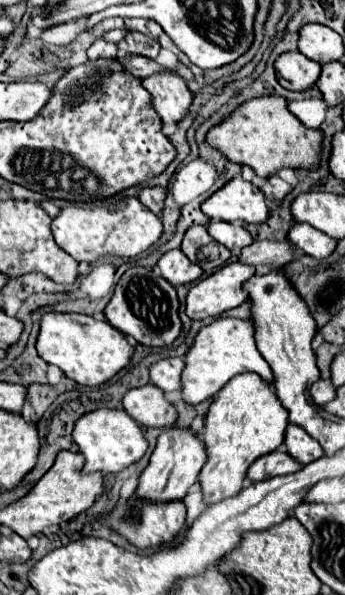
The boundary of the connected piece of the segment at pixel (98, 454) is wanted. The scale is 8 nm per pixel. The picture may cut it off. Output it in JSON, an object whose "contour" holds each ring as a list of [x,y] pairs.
{"contour":[[[98,409],[86,413],[82,419],[76,421],[74,441],[80,447],[80,453],[86,457],[84,471],[88,473],[120,473],[122,469],[140,461],[148,449],[148,441],[140,425],[126,411],[118,409]]]}

